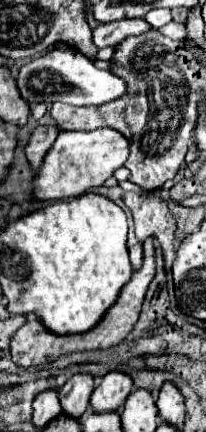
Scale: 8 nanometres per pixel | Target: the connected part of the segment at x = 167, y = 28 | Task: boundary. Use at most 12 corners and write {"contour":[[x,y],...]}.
{"contour":[[171,21],[158,31],[175,40],[187,35],[185,24]]}

